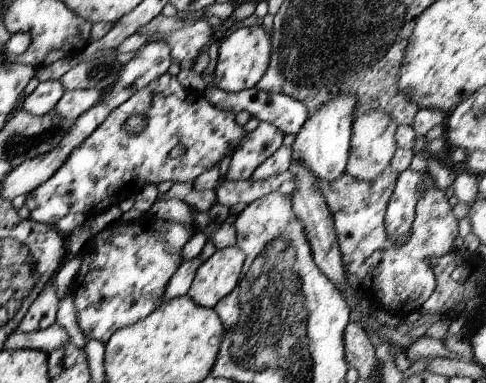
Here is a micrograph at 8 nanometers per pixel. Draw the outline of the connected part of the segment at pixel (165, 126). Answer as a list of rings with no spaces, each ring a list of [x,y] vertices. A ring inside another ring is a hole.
[[[166,72],[109,113],[104,123],[73,149],[51,179],[28,193],[24,204],[29,209],[28,218],[57,226],[57,221],[69,213],[81,212],[87,218],[94,217],[117,206],[122,199],[135,197],[143,185],[195,181],[239,147],[246,132],[235,123],[235,115],[213,107],[204,93],[185,89],[177,76]],[[131,115],[147,117],[147,125],[137,135],[125,131],[125,121]],[[177,145],[184,146],[184,152],[173,158],[171,149]]]

